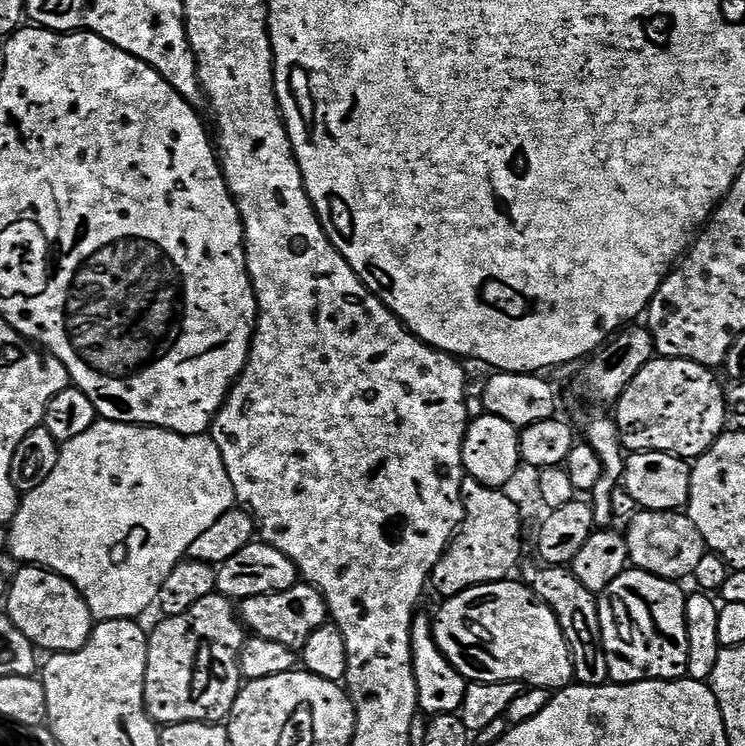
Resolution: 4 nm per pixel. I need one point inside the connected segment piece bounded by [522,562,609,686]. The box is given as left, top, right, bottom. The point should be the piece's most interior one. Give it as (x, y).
(576, 608)

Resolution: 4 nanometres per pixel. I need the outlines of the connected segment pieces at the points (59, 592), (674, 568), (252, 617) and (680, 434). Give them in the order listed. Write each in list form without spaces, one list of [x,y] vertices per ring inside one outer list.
[[[24,566],[12,580],[8,588],[8,608],[6,614],[30,638],[37,649],[45,653],[77,652],[86,646],[94,621],[82,594],[66,578],[48,568]]]
[[[641,509],[629,519],[628,530],[624,532],[627,542],[629,563],[644,572],[652,573],[663,580],[683,581],[682,578],[693,577],[698,568],[698,563],[707,555],[707,548],[702,534],[687,513],[681,511],[646,511]]]
[[[298,582],[290,590],[271,592],[268,596],[255,596],[239,601],[238,615],[247,631],[254,636],[282,642],[282,646],[303,649],[304,643],[323,624],[329,623],[328,607],[324,596],[313,584]]]
[[[653,358],[629,385],[614,404],[614,419],[620,432],[620,442],[629,453],[665,452],[680,456],[692,462],[701,456],[717,438],[724,435],[729,423],[725,389],[720,389],[716,381],[717,373],[710,368],[703,368],[698,362],[689,360],[670,360]]]

